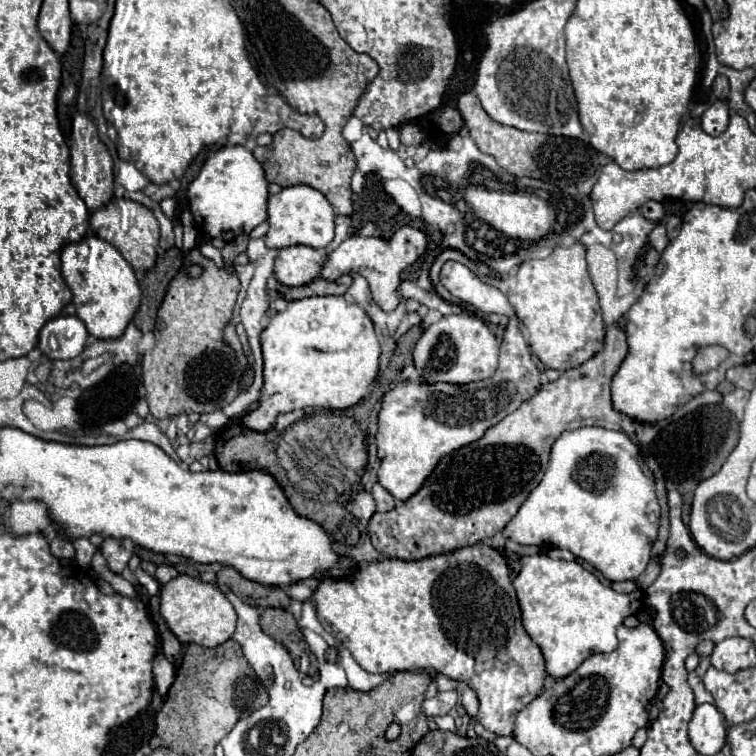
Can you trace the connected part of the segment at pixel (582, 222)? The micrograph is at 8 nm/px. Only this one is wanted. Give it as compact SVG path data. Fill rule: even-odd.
M466 126L460 129L459 135L462 136L460 151L456 153L446 149L430 151L415 165L414 157L408 159L408 162L402 161L396 153L384 151L368 135L368 131L364 131L364 135L352 143L360 167L360 170L356 169L351 180L352 192L361 193L366 178L362 173L376 169L380 175L380 171L384 173L386 169L385 180L381 180L384 190L412 219L424 219L426 223L436 225L442 233L444 249L446 247L458 249L468 259L482 261L492 271L510 273L522 261L534 257L534 251L538 251L534 249L536 243L544 247L546 245L556 247L558 241L562 243L562 237L568 233L570 237L576 237L582 245L602 243L618 255L618 265L620 265L618 297L638 287L638 283L632 281L632 267L636 263L642 245L646 243L648 233L656 225L654 221L648 221L644 215L634 213L632 217L624 217L612 231L604 231L594 221L592 201L588 195L576 191L574 187L566 187L566 189L552 187L550 191L546 183L540 183L532 177L516 177L504 171L494 157L482 153L476 147L476 143L470 139ZM382 153L384 153L384 161L382 161ZM388 175L392 175L392 179L388 179ZM552 203L558 203L556 205L558 209Z

